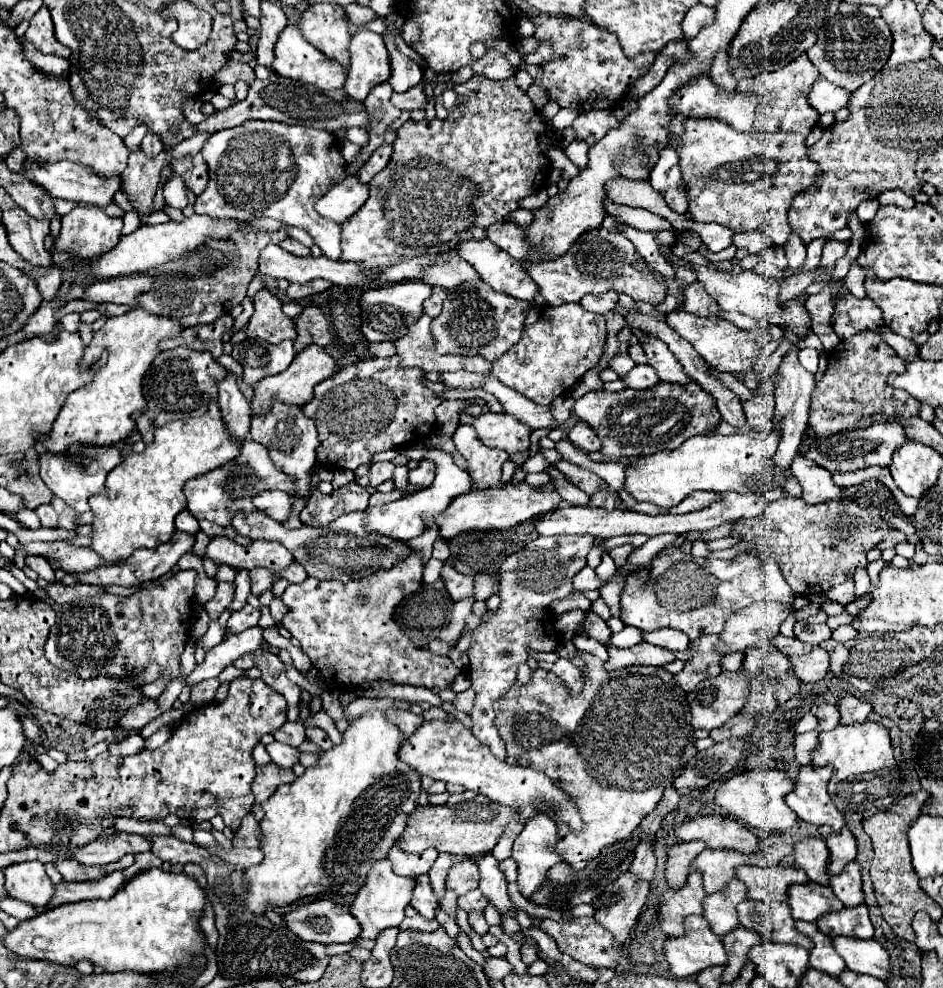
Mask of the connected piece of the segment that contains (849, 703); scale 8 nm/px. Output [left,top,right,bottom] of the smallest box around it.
[835,691,871,725]

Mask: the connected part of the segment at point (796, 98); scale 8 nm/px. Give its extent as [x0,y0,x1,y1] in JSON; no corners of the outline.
[734,55,821,137]

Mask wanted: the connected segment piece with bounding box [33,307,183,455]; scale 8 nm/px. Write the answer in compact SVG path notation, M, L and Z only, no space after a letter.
M139 307L123 317L107 317L105 325L93 335L91 345L85 349L79 361L79 369L87 371L93 363L99 361L103 351L107 351L107 363L95 371L91 383L67 397L53 429L49 433L35 433L33 439L43 443L45 449L53 455L67 455L71 445L107 447L125 441L135 431L133 413L145 409L147 405L141 391L141 381L155 355L159 355L157 343L161 339L179 335L181 331L183 329L173 319L151 315Z

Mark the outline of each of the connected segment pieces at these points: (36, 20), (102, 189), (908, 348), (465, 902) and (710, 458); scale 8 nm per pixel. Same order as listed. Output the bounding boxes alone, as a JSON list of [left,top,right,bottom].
[[25,5,71,59],[25,161,121,207],[881,327,919,361],[457,889,487,913],[621,429,787,509]]

